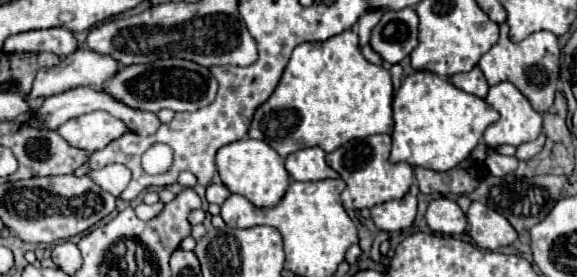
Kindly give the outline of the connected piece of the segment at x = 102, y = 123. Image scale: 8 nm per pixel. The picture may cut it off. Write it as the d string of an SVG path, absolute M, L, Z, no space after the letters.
M91 111L81 117L69 119L57 131L73 147L81 147L87 153L93 153L127 133L129 127L121 119L109 115L107 111Z

